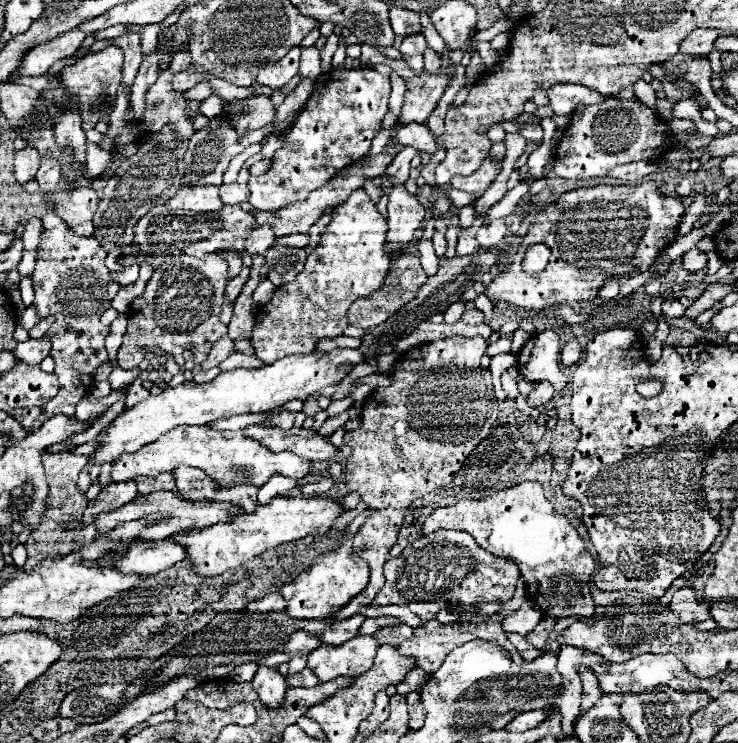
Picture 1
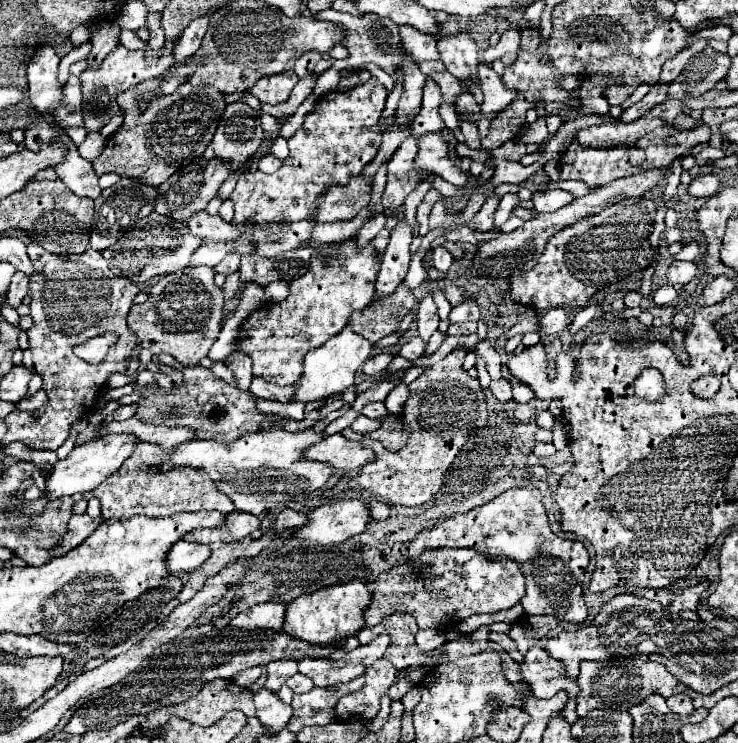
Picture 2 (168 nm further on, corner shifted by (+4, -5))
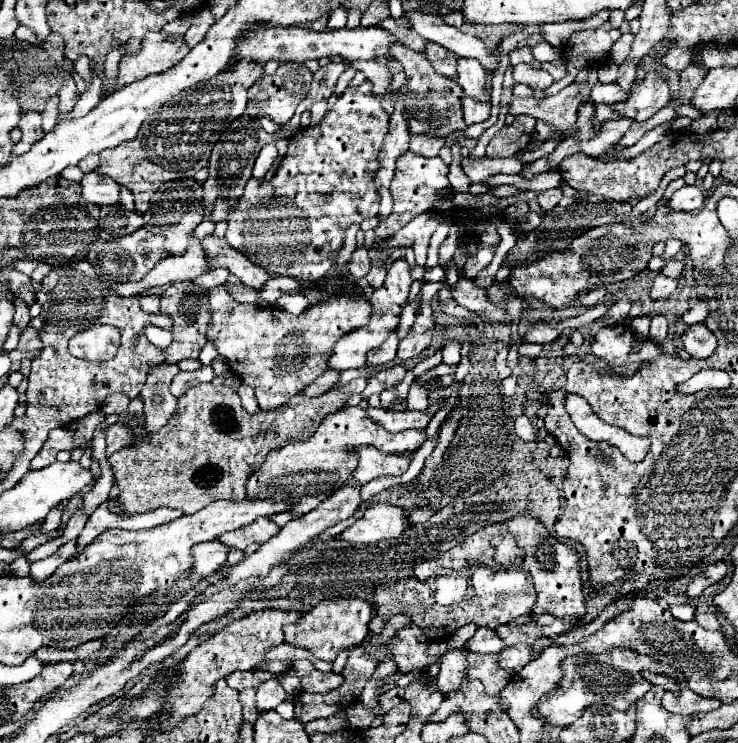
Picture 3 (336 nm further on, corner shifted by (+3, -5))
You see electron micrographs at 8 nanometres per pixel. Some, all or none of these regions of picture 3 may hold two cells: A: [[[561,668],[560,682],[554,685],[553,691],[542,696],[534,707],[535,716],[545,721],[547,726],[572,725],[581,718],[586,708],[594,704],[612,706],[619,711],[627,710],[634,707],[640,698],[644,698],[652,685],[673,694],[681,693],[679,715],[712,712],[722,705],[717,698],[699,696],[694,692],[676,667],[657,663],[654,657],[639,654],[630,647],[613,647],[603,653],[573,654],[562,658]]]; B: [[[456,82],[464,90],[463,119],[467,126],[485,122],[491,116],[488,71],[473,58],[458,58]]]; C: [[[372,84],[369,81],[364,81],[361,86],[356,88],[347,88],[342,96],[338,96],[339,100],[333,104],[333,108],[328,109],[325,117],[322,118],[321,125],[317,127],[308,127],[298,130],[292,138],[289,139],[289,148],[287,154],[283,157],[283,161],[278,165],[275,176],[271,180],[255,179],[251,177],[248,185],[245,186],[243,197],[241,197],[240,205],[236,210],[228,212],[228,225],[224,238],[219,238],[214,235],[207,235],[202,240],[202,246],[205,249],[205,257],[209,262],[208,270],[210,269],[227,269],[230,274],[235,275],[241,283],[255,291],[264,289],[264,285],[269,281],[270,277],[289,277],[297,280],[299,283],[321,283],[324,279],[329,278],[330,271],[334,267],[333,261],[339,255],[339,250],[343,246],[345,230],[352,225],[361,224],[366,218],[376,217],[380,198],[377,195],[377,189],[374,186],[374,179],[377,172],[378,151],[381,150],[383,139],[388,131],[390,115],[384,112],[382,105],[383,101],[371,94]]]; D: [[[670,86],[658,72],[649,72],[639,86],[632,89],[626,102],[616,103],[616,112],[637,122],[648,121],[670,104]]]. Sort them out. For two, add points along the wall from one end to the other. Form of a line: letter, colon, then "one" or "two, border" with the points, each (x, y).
A: two, border (652, 684), (641, 673), (645, 669), (662, 672), (675, 678), (680, 692)
B: two, border (464, 97), (471, 97), (474, 100), (485, 101), (489, 104)
C: two, border (223, 239), (250, 261), (260, 266), (270, 276)
D: one

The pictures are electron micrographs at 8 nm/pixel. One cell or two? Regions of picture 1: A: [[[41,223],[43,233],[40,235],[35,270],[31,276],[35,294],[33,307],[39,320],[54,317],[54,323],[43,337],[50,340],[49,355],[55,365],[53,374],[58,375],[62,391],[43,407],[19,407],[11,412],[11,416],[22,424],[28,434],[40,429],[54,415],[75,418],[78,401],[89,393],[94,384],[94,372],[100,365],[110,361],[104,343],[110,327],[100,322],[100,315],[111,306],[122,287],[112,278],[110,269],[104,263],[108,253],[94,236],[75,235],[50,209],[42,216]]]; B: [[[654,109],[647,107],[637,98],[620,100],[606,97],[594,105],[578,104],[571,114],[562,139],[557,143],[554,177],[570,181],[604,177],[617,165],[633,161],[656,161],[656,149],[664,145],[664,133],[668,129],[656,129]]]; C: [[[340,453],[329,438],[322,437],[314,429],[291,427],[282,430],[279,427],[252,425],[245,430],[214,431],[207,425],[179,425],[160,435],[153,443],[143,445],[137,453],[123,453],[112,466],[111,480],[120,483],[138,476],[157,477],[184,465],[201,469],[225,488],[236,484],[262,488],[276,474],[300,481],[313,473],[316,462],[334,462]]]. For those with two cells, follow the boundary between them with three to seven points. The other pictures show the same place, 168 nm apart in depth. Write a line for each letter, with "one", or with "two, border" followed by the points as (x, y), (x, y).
A: one
B: one
C: two, border (245, 430), (249, 436), (261, 441), (271, 450), (291, 451), (311, 460), (314, 464)

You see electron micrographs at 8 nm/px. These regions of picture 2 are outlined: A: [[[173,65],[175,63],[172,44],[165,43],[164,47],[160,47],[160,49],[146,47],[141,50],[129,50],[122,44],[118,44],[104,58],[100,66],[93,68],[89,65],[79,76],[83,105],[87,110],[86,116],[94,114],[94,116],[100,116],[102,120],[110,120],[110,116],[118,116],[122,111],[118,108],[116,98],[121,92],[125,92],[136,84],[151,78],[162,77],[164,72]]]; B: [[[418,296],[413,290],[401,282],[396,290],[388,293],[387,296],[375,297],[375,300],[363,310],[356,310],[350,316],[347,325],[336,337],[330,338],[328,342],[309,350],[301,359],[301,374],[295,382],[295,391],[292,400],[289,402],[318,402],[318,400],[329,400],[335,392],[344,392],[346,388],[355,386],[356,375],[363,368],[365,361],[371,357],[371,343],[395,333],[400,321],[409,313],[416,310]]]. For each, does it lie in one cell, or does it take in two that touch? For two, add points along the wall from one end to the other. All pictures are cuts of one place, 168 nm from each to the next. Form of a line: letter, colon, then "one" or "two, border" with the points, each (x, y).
A: one
B: two, border (346, 325), (359, 333), (371, 342)

